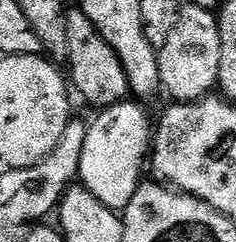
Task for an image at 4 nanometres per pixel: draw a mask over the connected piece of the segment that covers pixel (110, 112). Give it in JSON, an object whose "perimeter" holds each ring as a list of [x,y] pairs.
{"perimeter":[[[123,100],[107,106],[93,123],[89,123],[84,140],[84,156],[80,160],[81,185],[85,186],[100,204],[115,212],[125,211],[126,205],[143,181],[142,166],[147,165],[152,150],[152,118],[146,115],[145,105]]]}

